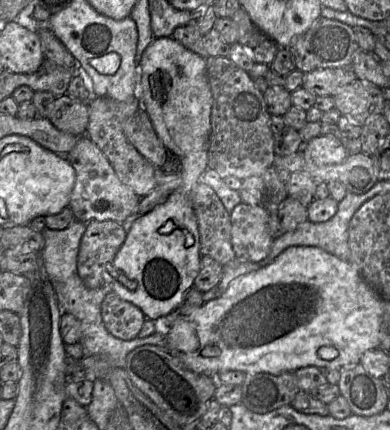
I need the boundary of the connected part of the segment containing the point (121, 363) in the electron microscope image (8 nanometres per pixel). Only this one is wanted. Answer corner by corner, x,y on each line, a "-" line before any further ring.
76,219
64,230
44,229
42,233
45,246
41,252
43,270
54,287
62,311
74,315
79,320
81,331
79,343
82,345
84,357
104,358
109,362
111,368
124,368
128,353
139,346
152,344
167,347
166,330
159,327
154,333
144,338
136,337
130,340
122,340
106,329
101,317
101,304
106,294
110,292
108,286
89,289
78,274
78,253
85,230
86,223

